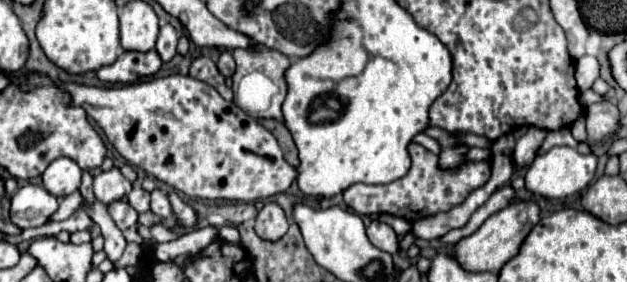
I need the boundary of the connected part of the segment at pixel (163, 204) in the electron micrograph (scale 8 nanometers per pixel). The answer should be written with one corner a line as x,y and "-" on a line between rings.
158,189
152,191
152,207
150,207
150,209
152,209
152,213
156,213
156,215
162,217
162,219
168,219
168,217
174,215
168,197
166,197
164,193
160,193

